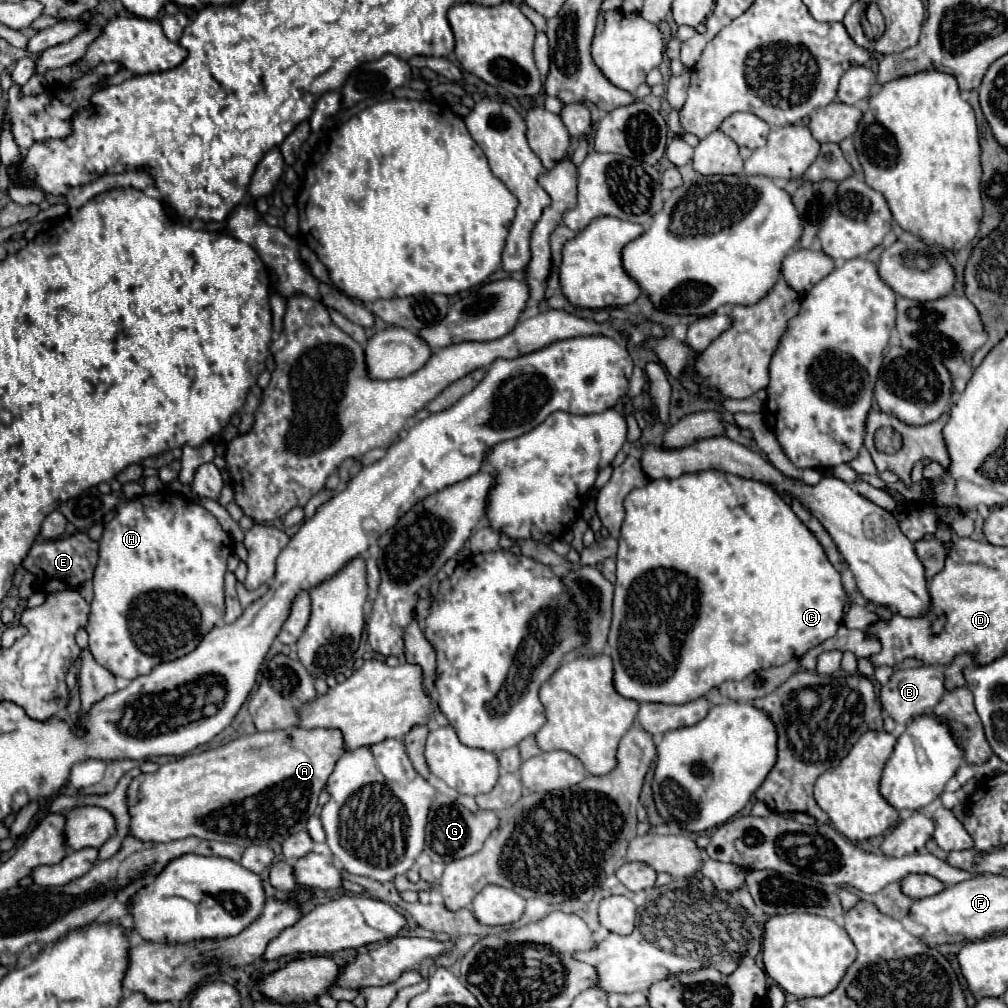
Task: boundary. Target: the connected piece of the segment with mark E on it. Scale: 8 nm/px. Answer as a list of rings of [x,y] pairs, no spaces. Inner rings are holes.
[[[76,532],[68,538],[36,542],[22,566],[34,574],[36,588],[40,588],[46,594],[52,594],[60,590],[76,590],[84,580],[90,580],[96,568],[96,560],[98,560],[98,544],[92,542],[84,532]]]

